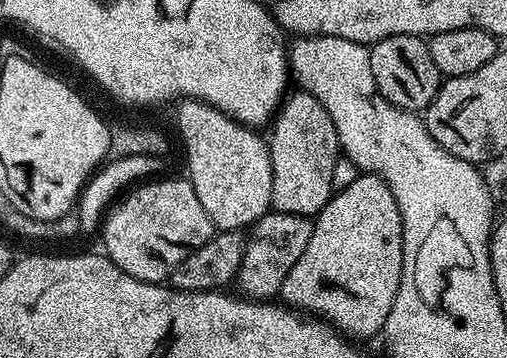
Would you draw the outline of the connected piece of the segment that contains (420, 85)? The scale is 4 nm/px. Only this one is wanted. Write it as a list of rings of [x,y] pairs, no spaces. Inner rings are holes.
[[[399,34],[383,38],[369,49],[370,72],[374,72],[377,92],[392,106],[413,112],[423,111],[440,91],[442,75],[430,60],[428,43],[415,34]]]

